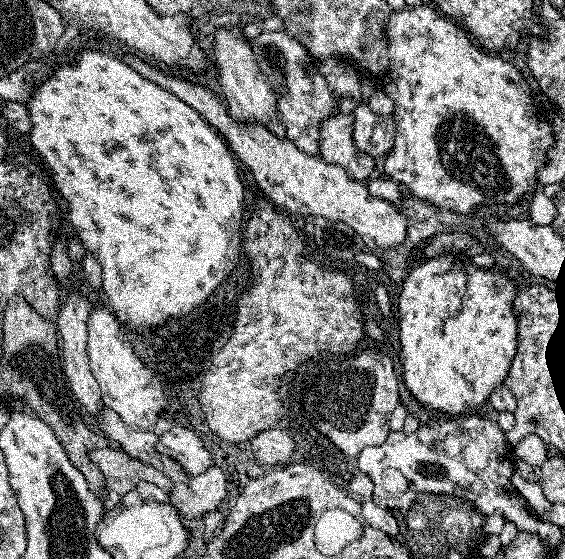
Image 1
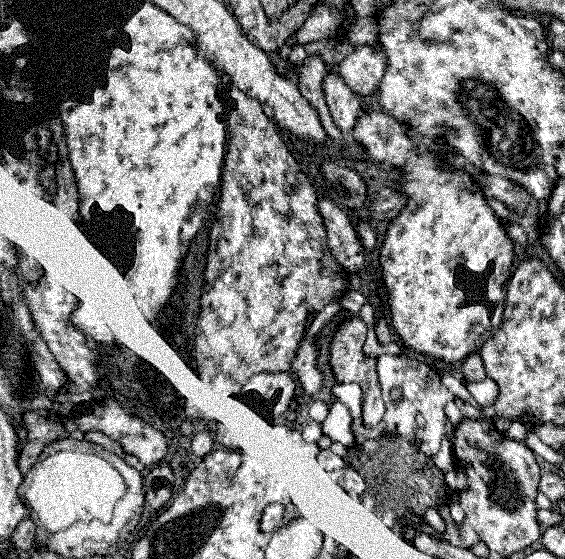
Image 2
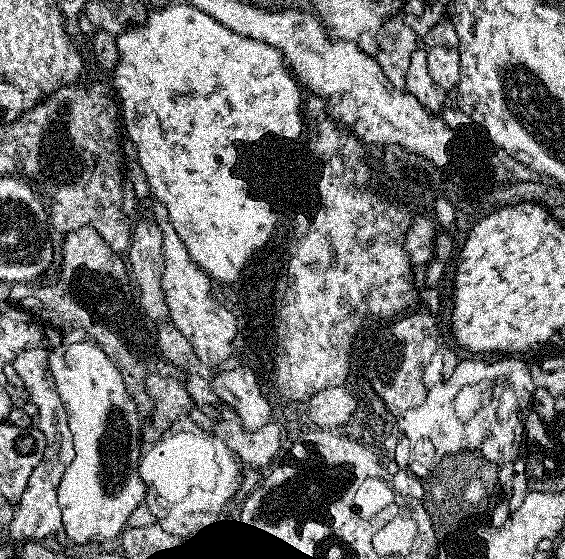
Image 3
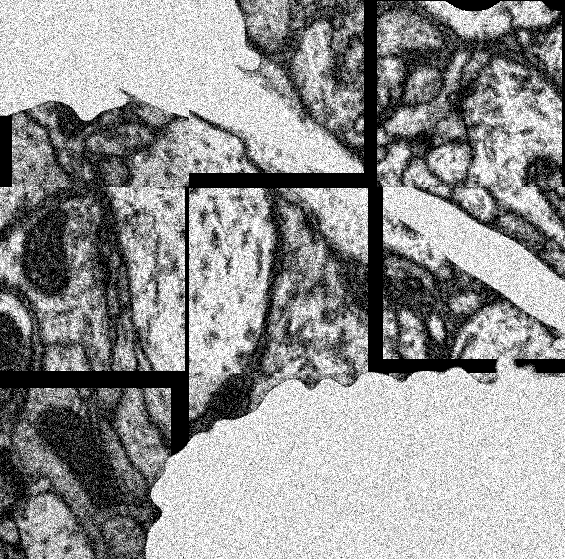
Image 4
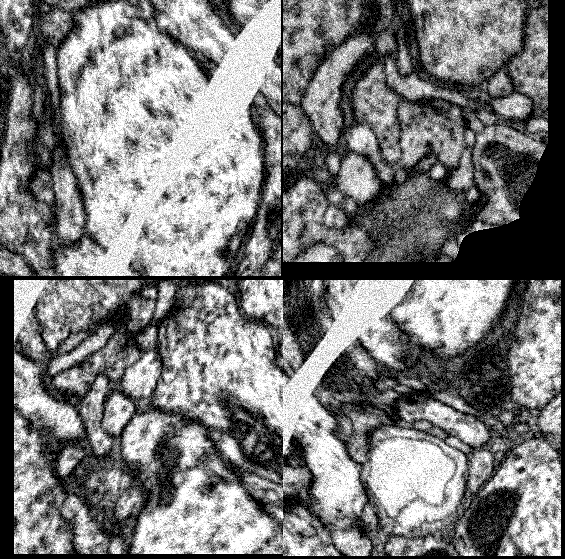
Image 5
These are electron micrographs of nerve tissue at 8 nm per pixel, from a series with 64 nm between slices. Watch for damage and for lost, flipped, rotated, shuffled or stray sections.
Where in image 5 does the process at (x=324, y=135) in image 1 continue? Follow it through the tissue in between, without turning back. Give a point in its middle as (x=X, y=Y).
(x=119, y=411)

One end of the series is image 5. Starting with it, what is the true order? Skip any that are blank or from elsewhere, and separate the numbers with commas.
5, 2, 4, 3, 1

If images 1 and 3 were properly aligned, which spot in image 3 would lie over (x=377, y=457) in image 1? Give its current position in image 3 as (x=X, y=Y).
(x=409, y=422)

